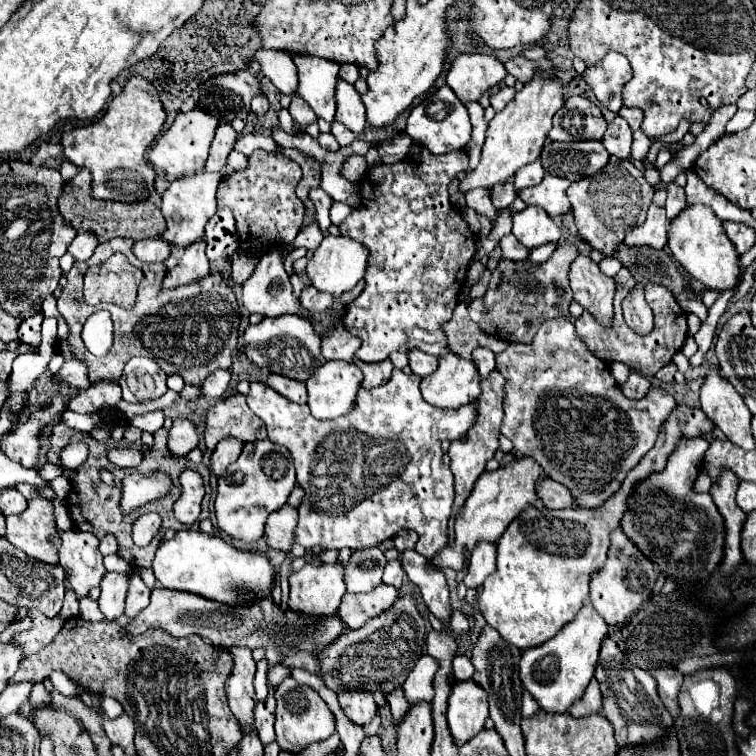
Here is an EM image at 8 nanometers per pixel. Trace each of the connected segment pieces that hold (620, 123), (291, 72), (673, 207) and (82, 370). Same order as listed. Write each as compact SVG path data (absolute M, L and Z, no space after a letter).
M617 115L609 123L609 127L603 135L603 145L611 155L615 155L619 159L629 159L631 157L631 143L633 143L631 127L623 117Z
M259 49L255 53L255 61L261 65L261 73L283 93L283 95L295 95L297 91L297 69L289 55L283 55L279 51L267 51Z
M669 183L667 185L667 205L665 205L667 221L673 221L685 207L687 207L685 191L681 187L677 187L675 183Z
M67 359L59 371L59 379L63 379L65 385L75 391L85 391L85 387L91 385L89 371L81 359Z

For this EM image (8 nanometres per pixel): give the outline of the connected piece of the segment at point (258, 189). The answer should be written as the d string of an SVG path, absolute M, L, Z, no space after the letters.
M263 149L253 151L253 155L249 157L247 169L223 177L223 181L219 183L219 189L217 189L217 203L219 203L219 207L229 207L233 211L243 251L257 251L267 245L285 245L295 239L295 235L299 233L299 227L301 227L303 211L305 211L303 201L297 199L297 195L295 195L295 187L299 181L301 181L301 167L295 161L287 159L281 153L267 153Z

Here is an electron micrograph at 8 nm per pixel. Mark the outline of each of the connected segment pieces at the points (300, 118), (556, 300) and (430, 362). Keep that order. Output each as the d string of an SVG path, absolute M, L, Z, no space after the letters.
M297 95L293 97L293 101L291 101L291 105L289 105L289 113L291 113L291 117L293 117L301 127L307 127L311 121L317 119L315 113L313 113L313 109L309 107L309 103L305 103L305 99L299 99Z
M559 245L545 263L501 259L493 271L489 291L469 305L471 319L481 327L481 331L495 339L507 343L531 343L543 321L569 315L569 267L577 255L579 249L575 245Z
M413 349L413 351L409 351L409 367L419 377L431 375L437 369L437 357L431 357L431 355L423 353L423 351Z

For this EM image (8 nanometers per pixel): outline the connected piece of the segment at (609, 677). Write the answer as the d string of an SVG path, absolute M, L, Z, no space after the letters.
M605 637L601 643L595 679L599 681L601 693L603 693L603 715L615 727L615 739L619 747L645 743L645 741L657 741L665 735L667 727L673 725L671 715L667 713L667 709L663 707L657 695L655 679L647 671L627 663L621 649L611 637Z

